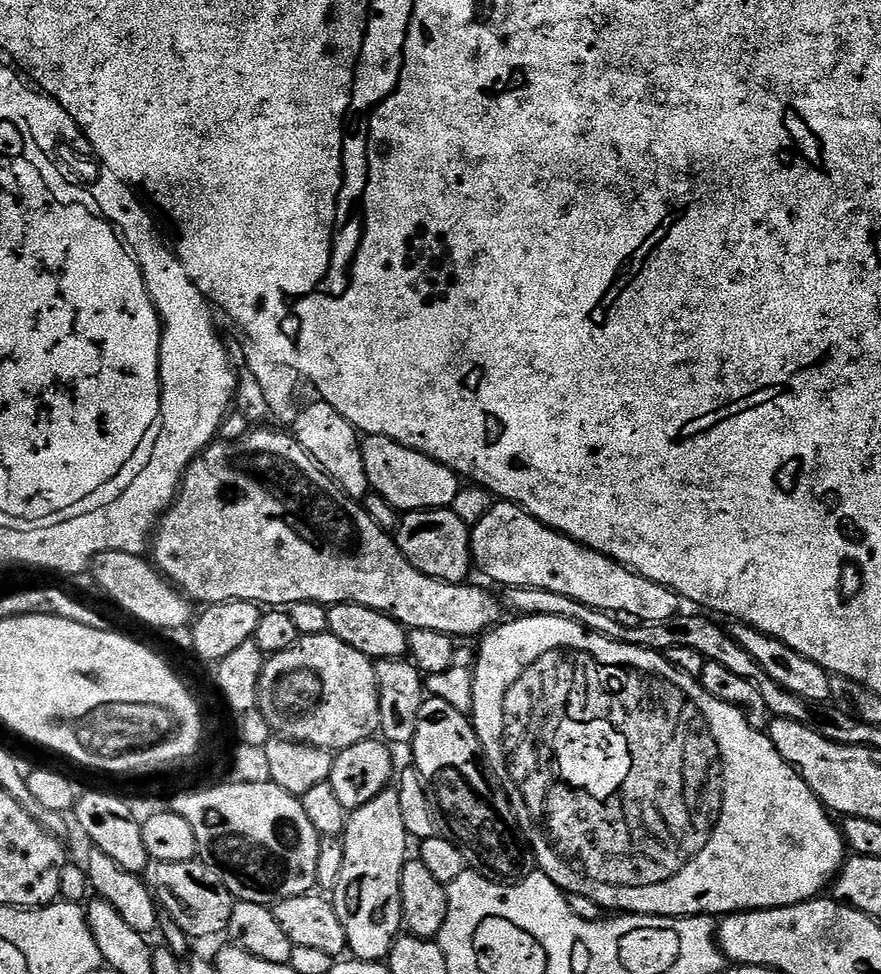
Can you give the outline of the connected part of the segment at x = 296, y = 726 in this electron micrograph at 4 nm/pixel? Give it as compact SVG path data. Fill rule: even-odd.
M323 632L317 636L301 636L294 646L267 657L260 675L260 709L273 729L286 740L297 740L327 748L335 754L358 742L375 737L380 726L380 691L376 681L376 665L372 657L358 654L354 646L346 646L336 636Z

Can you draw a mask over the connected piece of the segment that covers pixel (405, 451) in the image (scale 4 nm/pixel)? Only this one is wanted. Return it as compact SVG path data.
M364 436L362 458L366 462L366 478L370 478L371 491L404 514L433 508L451 509L462 487L461 477L455 472L418 450L394 442L394 438Z

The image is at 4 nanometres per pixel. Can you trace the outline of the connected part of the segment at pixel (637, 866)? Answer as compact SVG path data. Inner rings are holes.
M521 615L512 619L516 620L509 624L501 623L479 641L474 710L470 719L476 727L480 745L484 747L485 757L500 756L504 748L512 755L512 776L521 788L520 796L529 814L548 831L552 839L551 844L548 838L538 838L538 846L532 846L537 869L550 878L550 882L554 882L561 892L588 898L608 914L706 916L716 912L750 912L757 908L789 908L803 900L817 899L823 893L820 891L835 881L846 859L846 841L841 825L831 820L833 817L810 790L810 786L806 786L804 779L785 762L782 754L778 754L767 732L754 730L754 726L746 722L742 710L730 706L730 702L718 702L714 694L706 694L697 677L678 670L665 653L655 652L653 648L611 640L579 624L577 620L561 616ZM507 696L508 701L504 704ZM504 720L508 723L508 737L505 740Z

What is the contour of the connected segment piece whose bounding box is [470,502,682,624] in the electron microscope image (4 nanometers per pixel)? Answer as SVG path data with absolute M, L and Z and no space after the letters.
M493 503L490 514L486 514L486 518L482 518L482 522L471 525L470 531L472 534L472 558L475 567L481 568L494 583L504 584L505 589L541 588L547 592L562 594L579 604L597 608L600 612L623 614L633 621L649 624L661 624L681 615L681 598L671 588L662 586L645 576L640 576L631 568L627 568L625 564L611 560L608 556L604 556L601 552L595 552L585 544L579 544L578 541L571 540L569 536L555 532L542 521L535 520L525 508L518 504Z

